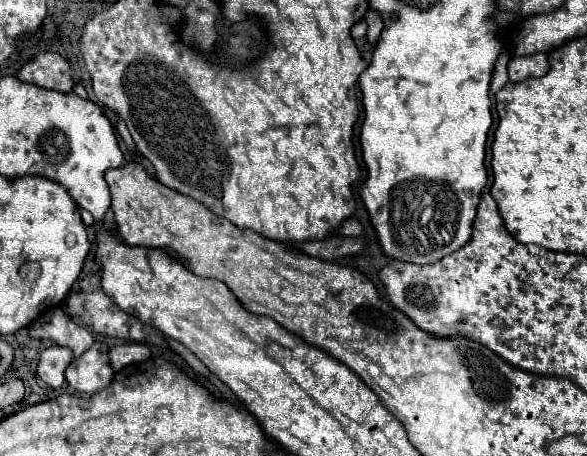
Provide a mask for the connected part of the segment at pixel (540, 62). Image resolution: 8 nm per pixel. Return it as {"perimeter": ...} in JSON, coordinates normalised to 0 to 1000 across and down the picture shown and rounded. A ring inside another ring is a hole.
{"perimeter":[[[932,116],[915,121],[891,121],[891,125],[871,125],[867,143],[867,173],[871,178],[894,178],[901,169],[922,169],[932,160]]]}

